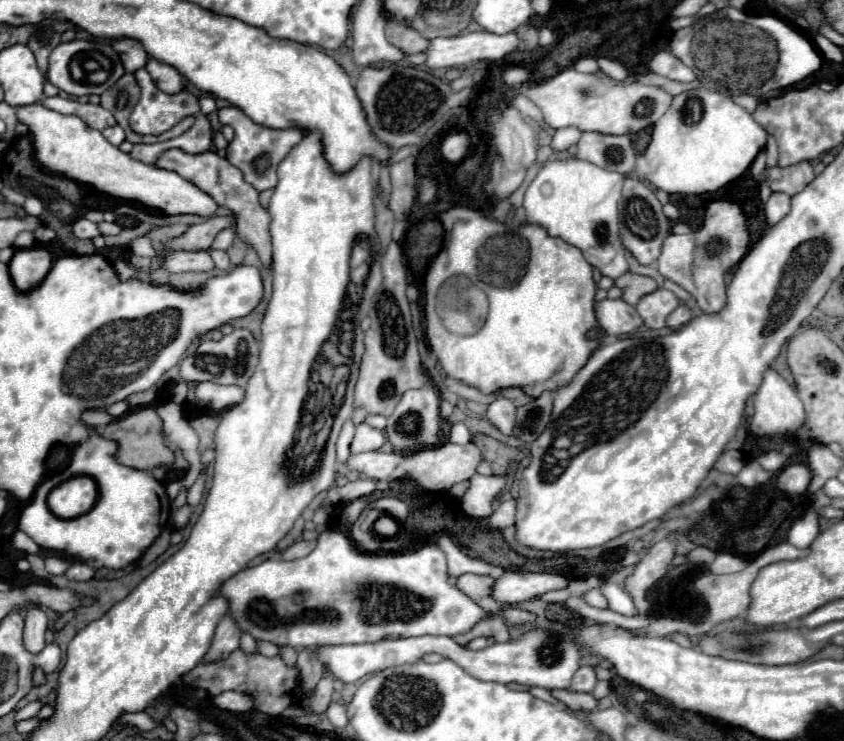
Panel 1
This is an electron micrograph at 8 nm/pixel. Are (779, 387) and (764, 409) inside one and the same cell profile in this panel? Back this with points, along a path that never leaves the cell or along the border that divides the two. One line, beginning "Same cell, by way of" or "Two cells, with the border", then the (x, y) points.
Same cell, by way of (766, 397)

